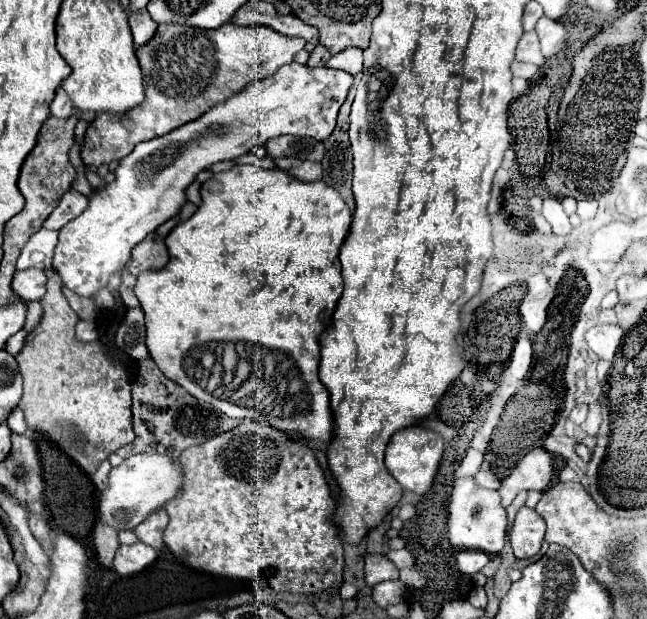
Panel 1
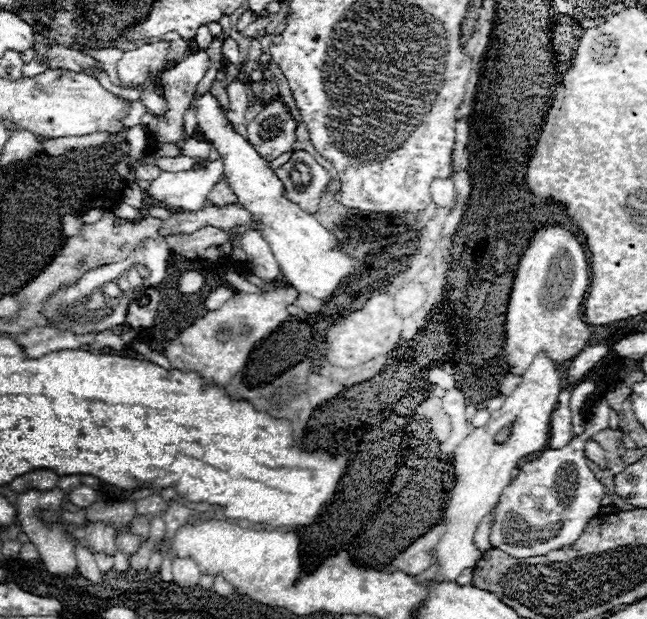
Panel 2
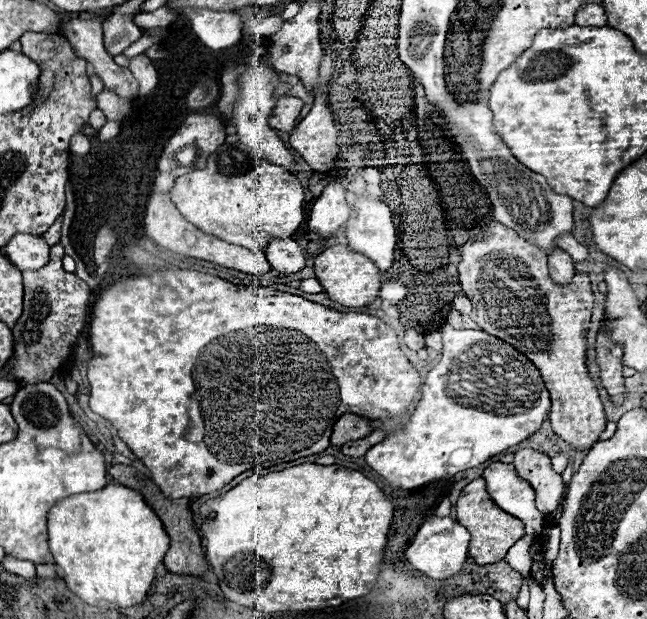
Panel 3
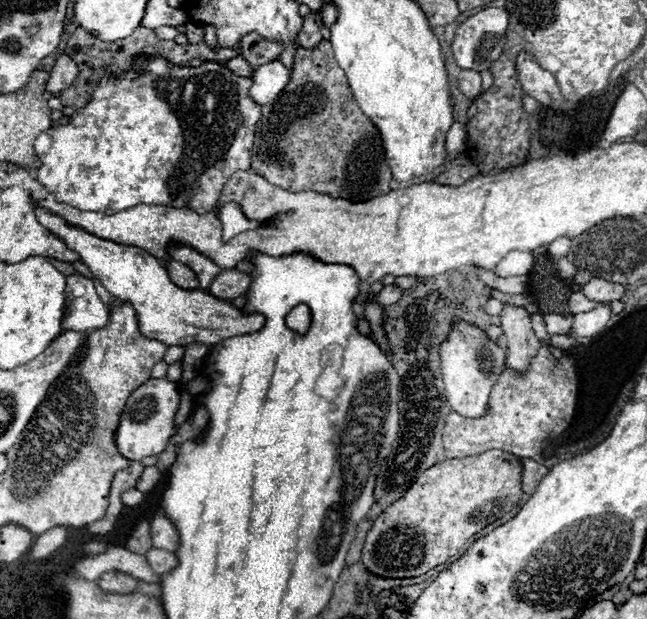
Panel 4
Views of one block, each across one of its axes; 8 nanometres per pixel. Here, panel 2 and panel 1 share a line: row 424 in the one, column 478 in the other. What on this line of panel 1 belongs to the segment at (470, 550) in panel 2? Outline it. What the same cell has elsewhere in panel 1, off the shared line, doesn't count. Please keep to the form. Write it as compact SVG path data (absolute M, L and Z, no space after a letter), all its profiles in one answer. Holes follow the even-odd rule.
M472 476L460 478L450 494L450 516L448 516L448 538L452 546L460 550L482 550L486 554L498 554L504 548L506 538L506 508L500 504L500 494L496 490L482 488Z

